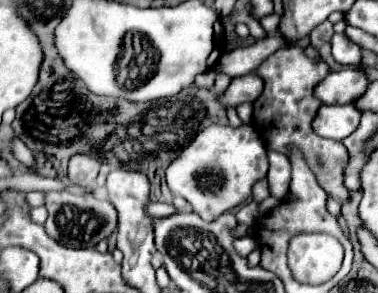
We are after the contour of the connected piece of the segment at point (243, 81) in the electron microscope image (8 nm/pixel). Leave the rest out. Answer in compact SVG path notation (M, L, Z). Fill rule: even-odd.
M256 73L236 77L236 79L232 79L226 93L220 97L220 103L224 107L228 107L228 105L238 107L244 101L256 101L260 97L260 91L264 91L262 87L264 87L264 79L260 79Z

